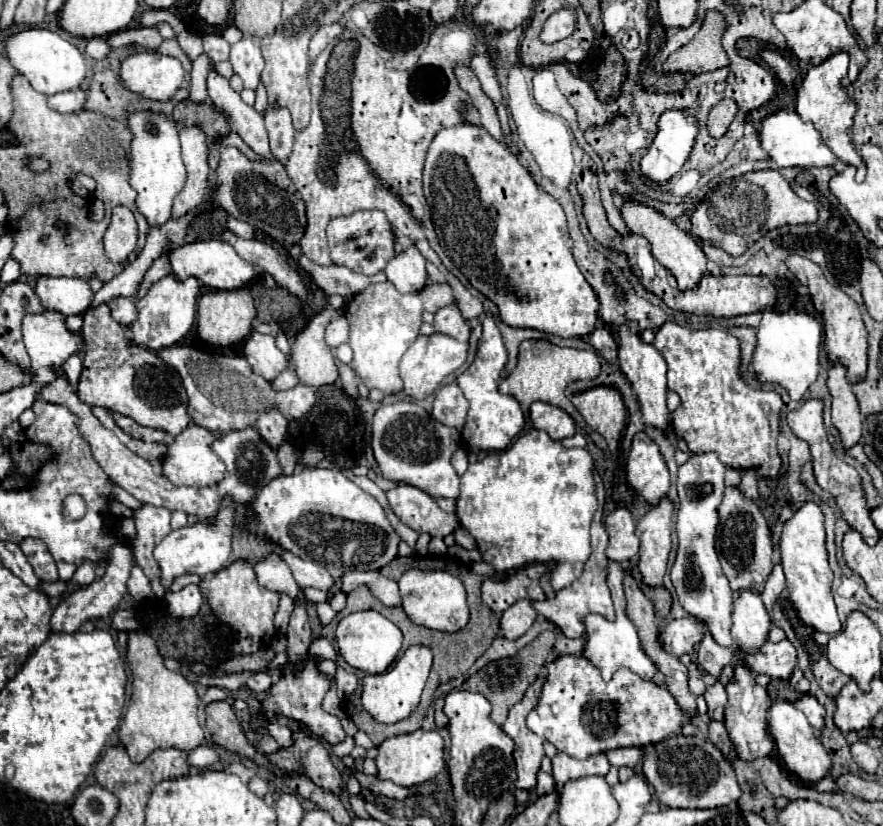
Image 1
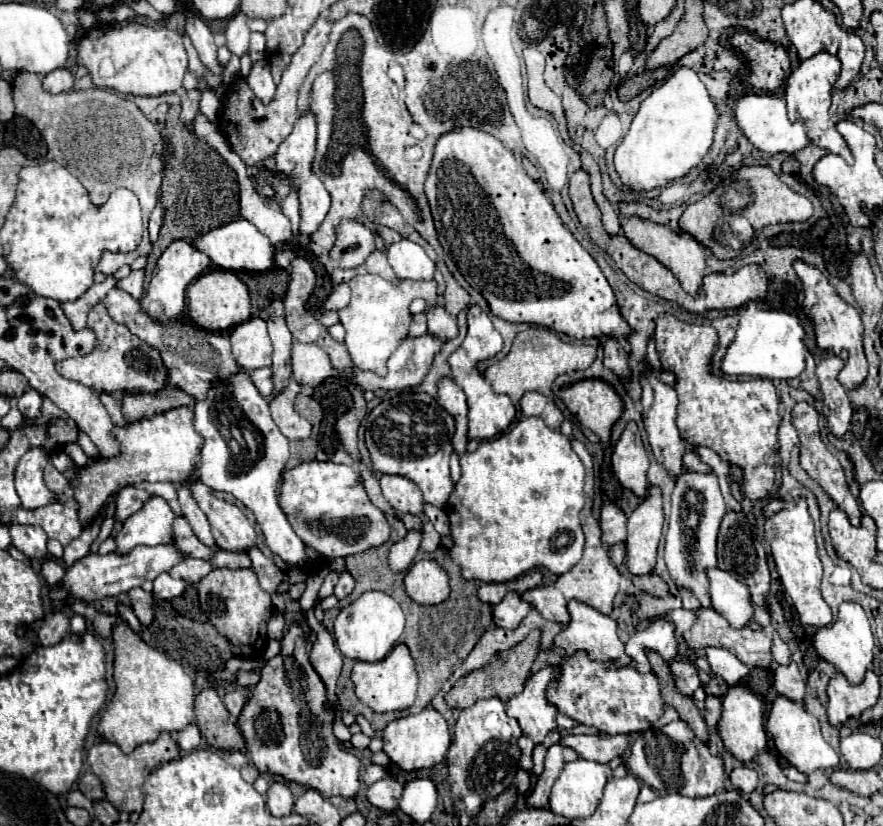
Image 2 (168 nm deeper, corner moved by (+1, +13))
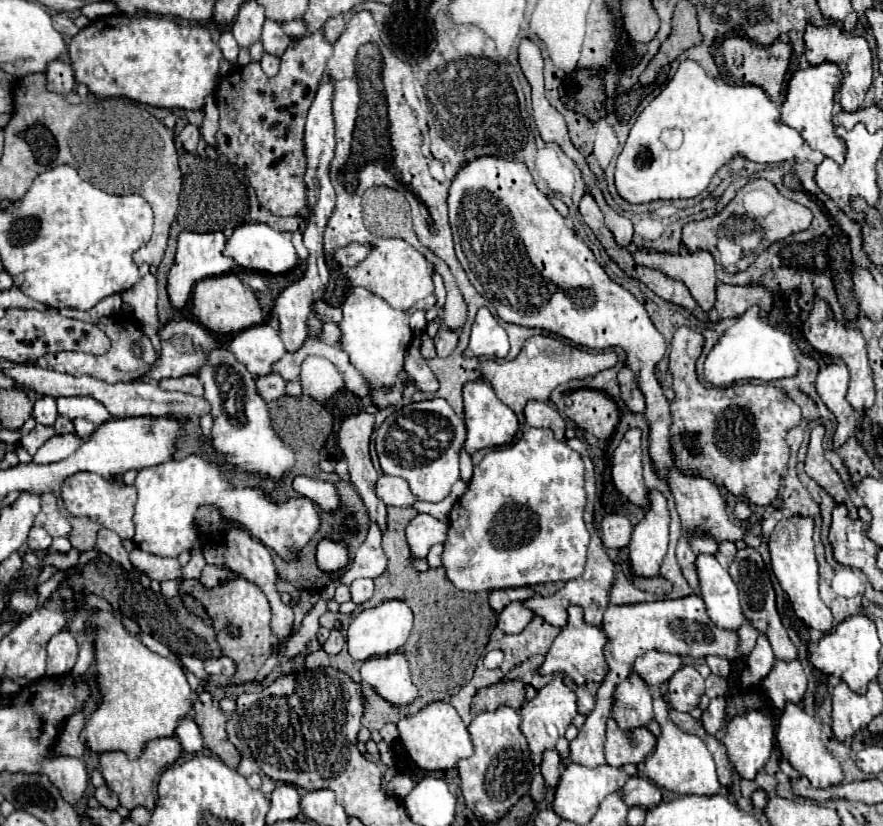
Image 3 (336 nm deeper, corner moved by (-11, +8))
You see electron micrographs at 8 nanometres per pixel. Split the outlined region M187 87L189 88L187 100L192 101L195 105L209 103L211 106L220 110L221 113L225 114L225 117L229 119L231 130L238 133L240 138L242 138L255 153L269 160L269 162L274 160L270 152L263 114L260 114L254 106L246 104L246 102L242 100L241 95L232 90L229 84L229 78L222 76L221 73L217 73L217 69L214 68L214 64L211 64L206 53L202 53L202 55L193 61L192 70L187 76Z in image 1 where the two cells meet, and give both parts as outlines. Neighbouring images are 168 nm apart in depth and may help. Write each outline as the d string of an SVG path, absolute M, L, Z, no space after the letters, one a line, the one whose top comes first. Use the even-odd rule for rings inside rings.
M202 53L192 63L192 70L187 76L187 87L189 88L189 96L187 100L192 101L195 105L207 104L207 74L210 68L210 59L206 53Z
M210 64L206 84L208 103L225 114L230 121L231 130L238 133L255 153L269 162L273 161L263 114L254 106L246 104L241 95L232 90L229 78L217 73L214 64Z

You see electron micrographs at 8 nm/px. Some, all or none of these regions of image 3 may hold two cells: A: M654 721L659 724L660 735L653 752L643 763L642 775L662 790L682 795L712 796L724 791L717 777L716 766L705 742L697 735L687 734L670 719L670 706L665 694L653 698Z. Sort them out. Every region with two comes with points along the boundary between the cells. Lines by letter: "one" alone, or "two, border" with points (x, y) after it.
A: one

